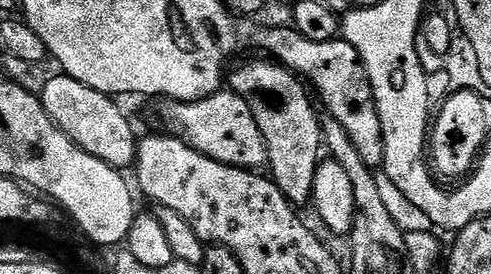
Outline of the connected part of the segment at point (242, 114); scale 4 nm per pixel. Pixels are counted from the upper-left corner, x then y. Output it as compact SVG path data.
M221 90L214 94L214 118L192 112L178 112L174 114L173 120L186 126L188 137L184 141L210 159L253 170L263 169L269 163L267 144L256 124L249 101L231 90Z

